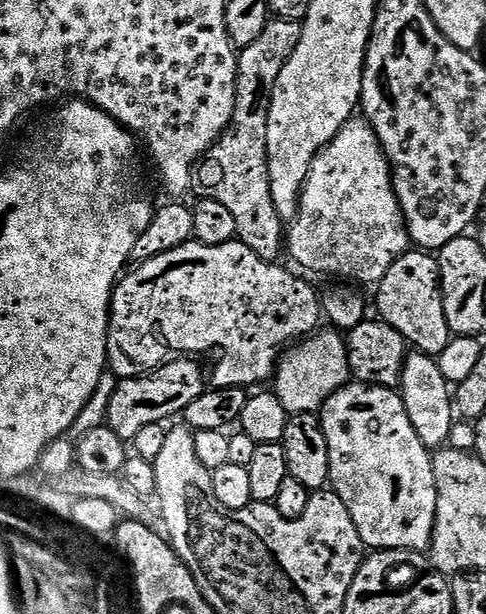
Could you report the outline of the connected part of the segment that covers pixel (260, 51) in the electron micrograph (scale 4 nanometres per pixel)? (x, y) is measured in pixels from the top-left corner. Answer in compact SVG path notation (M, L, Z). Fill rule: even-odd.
M274 17L263 28L263 32L259 32L259 40L255 40L249 46L244 47L237 56L237 95L235 96L235 112L233 118L229 122L229 126L225 129L225 133L217 139L217 143L212 146L202 158L197 159L197 164L193 168L193 185L194 191L202 198L210 198L211 200L219 200L219 204L226 206L231 216L235 219L235 228L237 229L237 238L246 246L251 248L251 252L255 252L255 256L259 256L265 262L276 263L280 254L283 254L283 223L279 212L275 212L275 200L271 200L271 184L269 183L269 161L267 160L267 116L269 115L269 92L273 89L273 82L279 76L279 72L283 68L283 64L287 64L287 60L291 56L291 52L295 52L295 44L299 44L299 36L301 35L301 23L292 22L286 18Z

